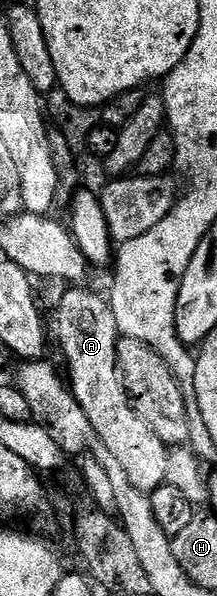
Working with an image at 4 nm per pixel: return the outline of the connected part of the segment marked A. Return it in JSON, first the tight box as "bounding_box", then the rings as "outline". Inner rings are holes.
{"bounding_box":[54,287,170,494],"outline":[[[86,287],[67,288],[70,290],[59,299],[58,314],[54,317],[58,324],[58,341],[70,368],[68,385],[80,407],[84,407],[88,423],[96,427],[96,435],[100,435],[104,447],[108,447],[124,466],[128,479],[132,479],[132,487],[140,487],[140,491],[150,494],[156,487],[166,484],[170,449],[130,406],[130,398],[118,375],[116,347],[120,334],[109,300],[103,294],[101,297],[82,288]]]}

